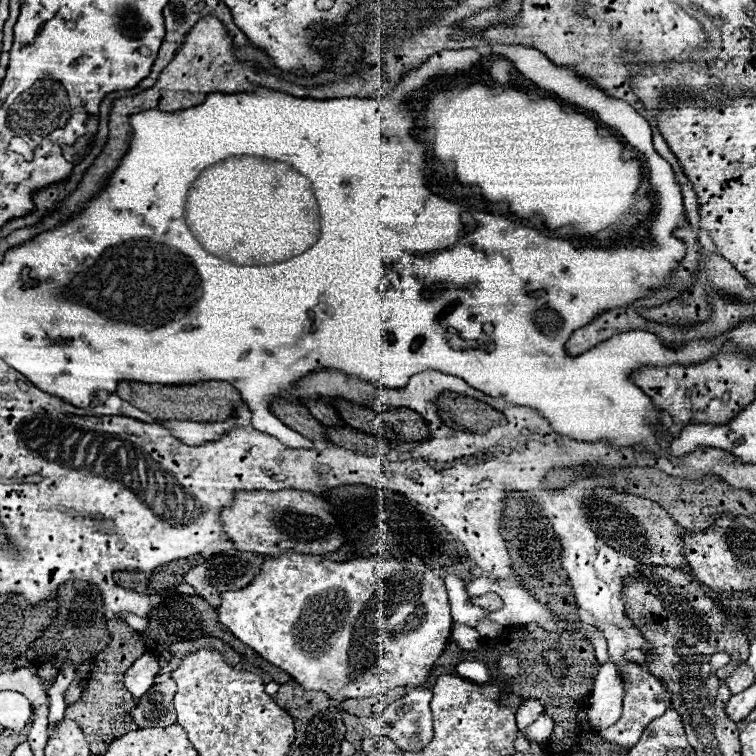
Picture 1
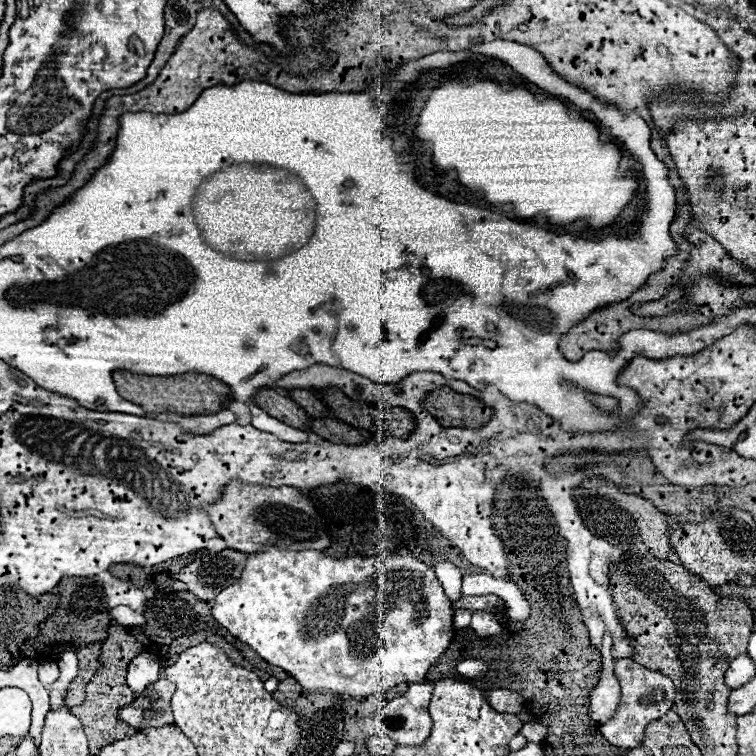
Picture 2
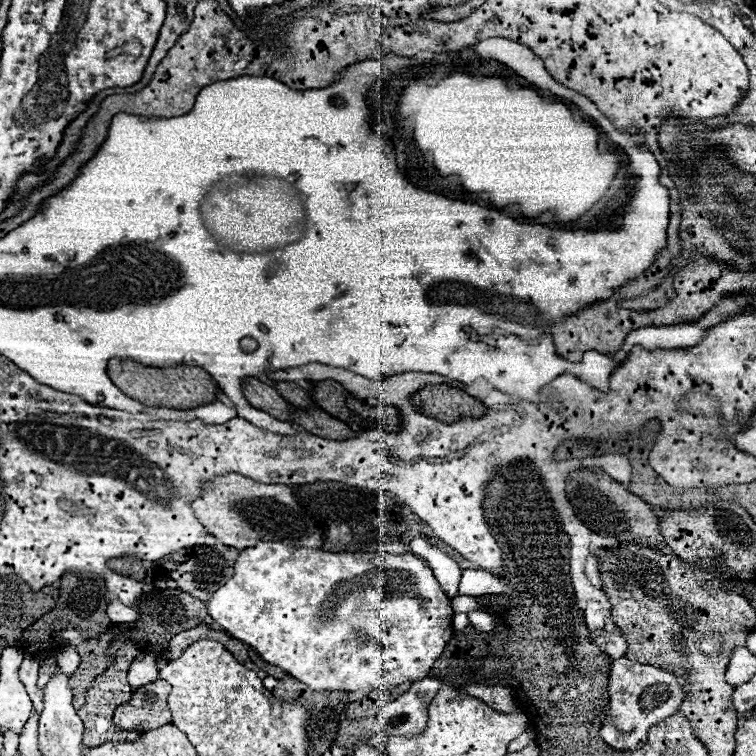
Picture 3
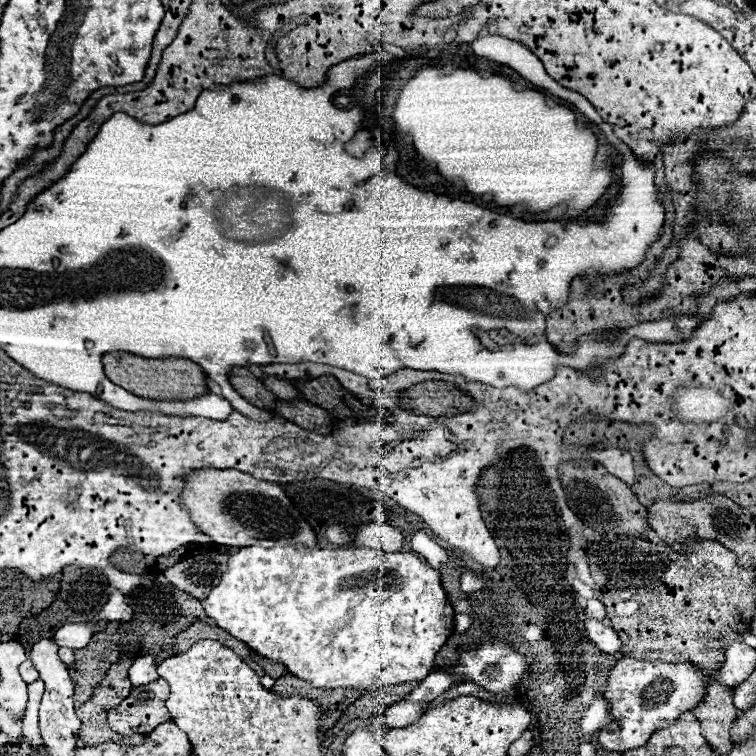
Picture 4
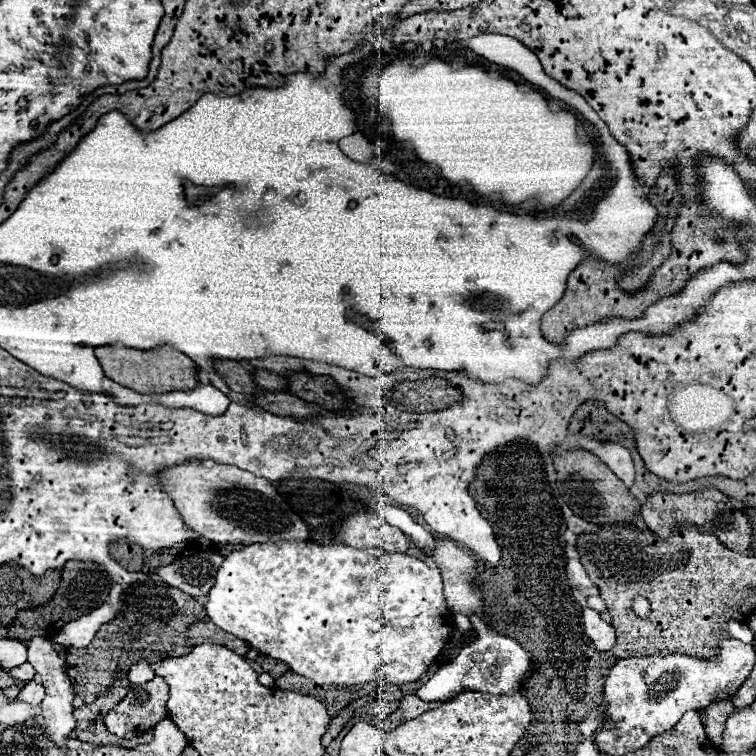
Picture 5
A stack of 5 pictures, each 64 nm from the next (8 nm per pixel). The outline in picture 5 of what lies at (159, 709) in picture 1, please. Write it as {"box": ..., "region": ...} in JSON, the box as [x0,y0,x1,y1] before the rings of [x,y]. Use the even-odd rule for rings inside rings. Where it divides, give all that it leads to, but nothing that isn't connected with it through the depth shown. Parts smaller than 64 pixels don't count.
{"box":[104,676,168,738],"region":[[[156,676],[154,680],[132,686],[128,696],[106,714],[104,724],[112,734],[122,738],[134,738],[168,716],[168,686],[164,678]]]}

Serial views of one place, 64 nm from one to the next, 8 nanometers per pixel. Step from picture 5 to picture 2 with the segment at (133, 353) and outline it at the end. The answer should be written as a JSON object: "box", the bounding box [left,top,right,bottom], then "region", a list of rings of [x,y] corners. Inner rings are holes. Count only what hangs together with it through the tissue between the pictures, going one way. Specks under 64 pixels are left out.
{"box":[114,370,232,416],"region":[[[120,370],[120,372],[114,372],[114,382],[122,398],[142,406],[148,414],[162,414],[162,412],[174,412],[180,416],[214,414],[224,410],[226,402],[232,400],[232,390],[224,382],[204,374],[186,374],[186,376],[174,376],[174,378],[142,378],[126,370]]]}

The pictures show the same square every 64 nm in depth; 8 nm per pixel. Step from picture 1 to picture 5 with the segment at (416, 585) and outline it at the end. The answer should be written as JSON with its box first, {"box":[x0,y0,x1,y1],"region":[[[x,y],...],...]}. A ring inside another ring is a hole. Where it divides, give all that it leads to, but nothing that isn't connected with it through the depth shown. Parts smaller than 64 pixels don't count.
{"box":[206,542,454,686],"region":[[[274,542],[274,544],[250,544],[244,546],[240,552],[232,552],[222,562],[216,584],[208,592],[206,612],[210,620],[220,626],[222,630],[242,638],[252,648],[260,650],[266,656],[272,656],[276,660],[282,660],[292,672],[306,676],[314,680],[318,686],[322,684],[334,684],[334,686],[360,686],[370,682],[390,682],[390,684],[406,684],[416,682],[426,670],[434,664],[436,656],[448,642],[454,626],[452,612],[446,606],[444,594],[442,594],[442,578],[440,570],[436,566],[430,566],[428,562],[422,562],[408,554],[392,554],[382,548],[352,548],[344,544],[332,544],[332,546],[318,546],[314,542]]]}

